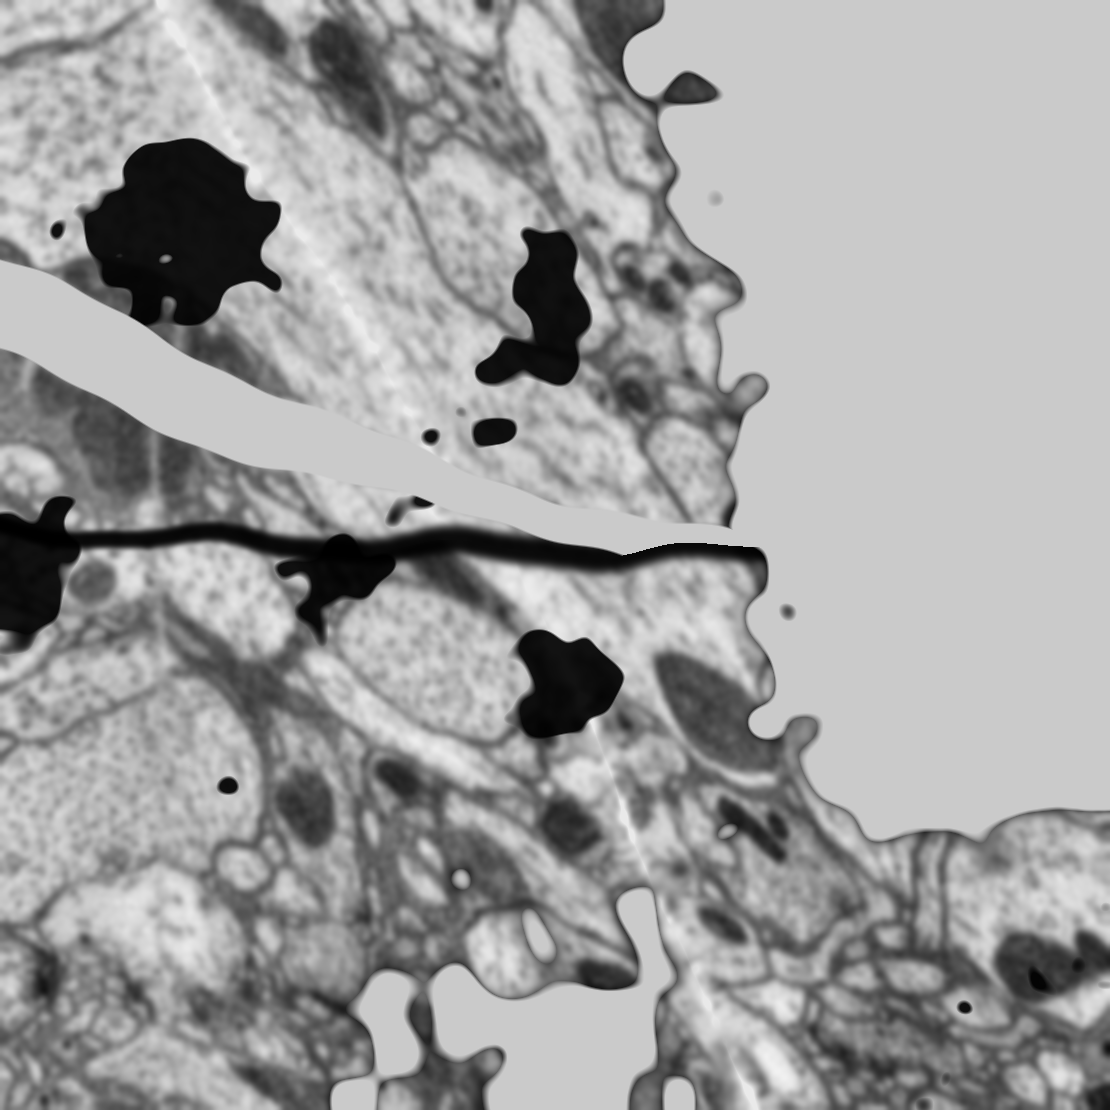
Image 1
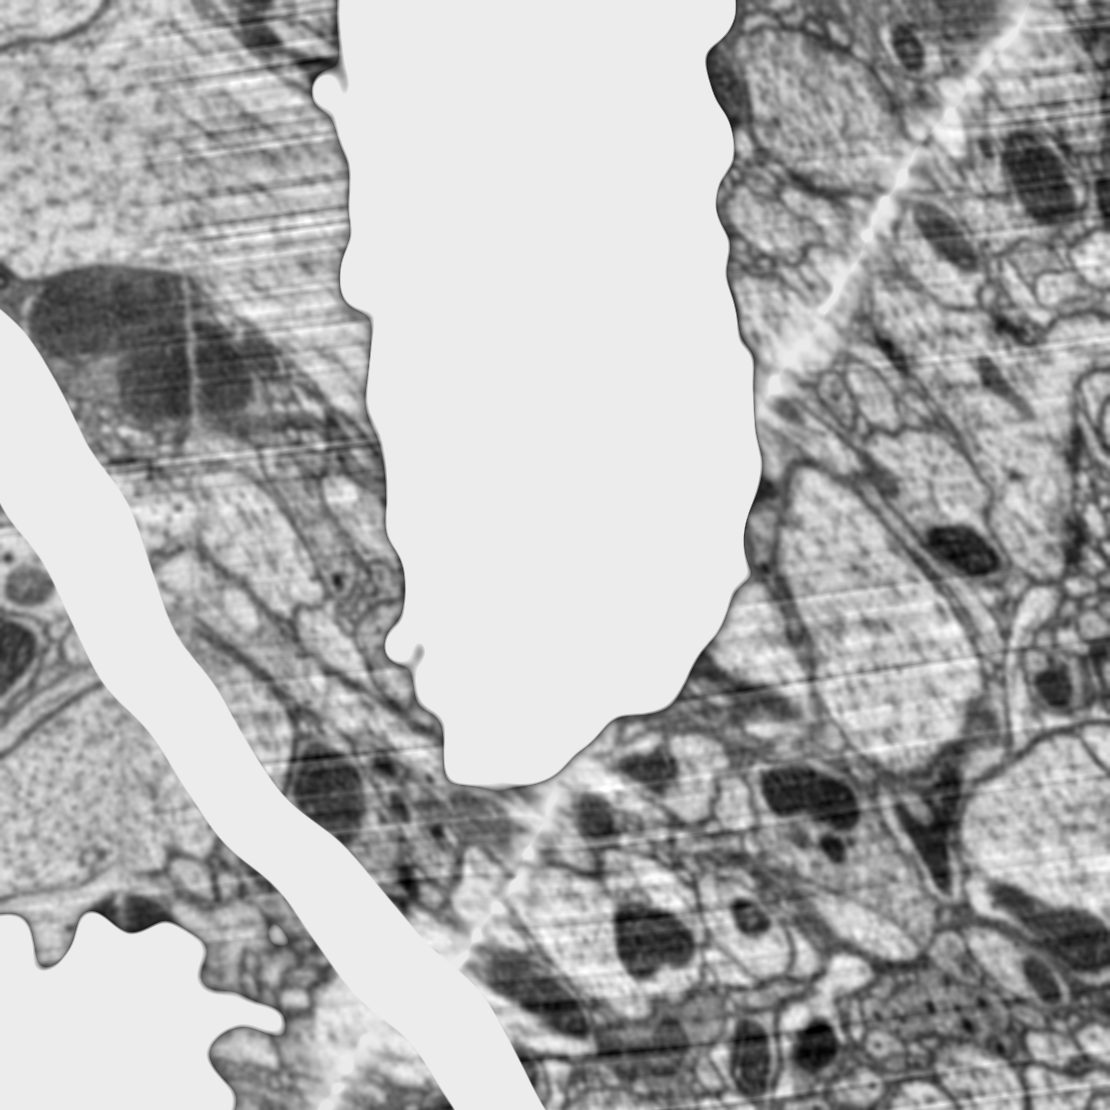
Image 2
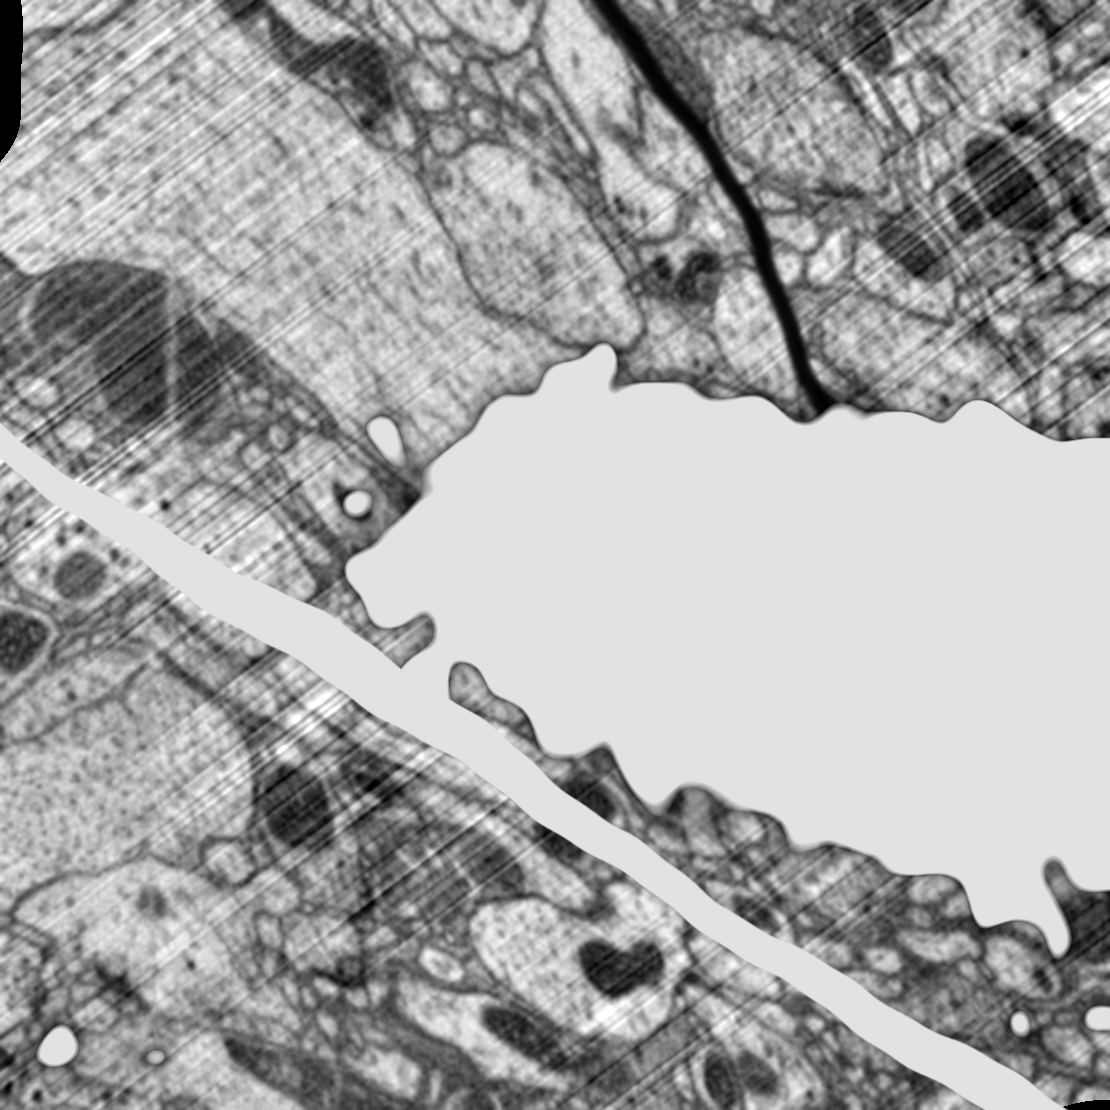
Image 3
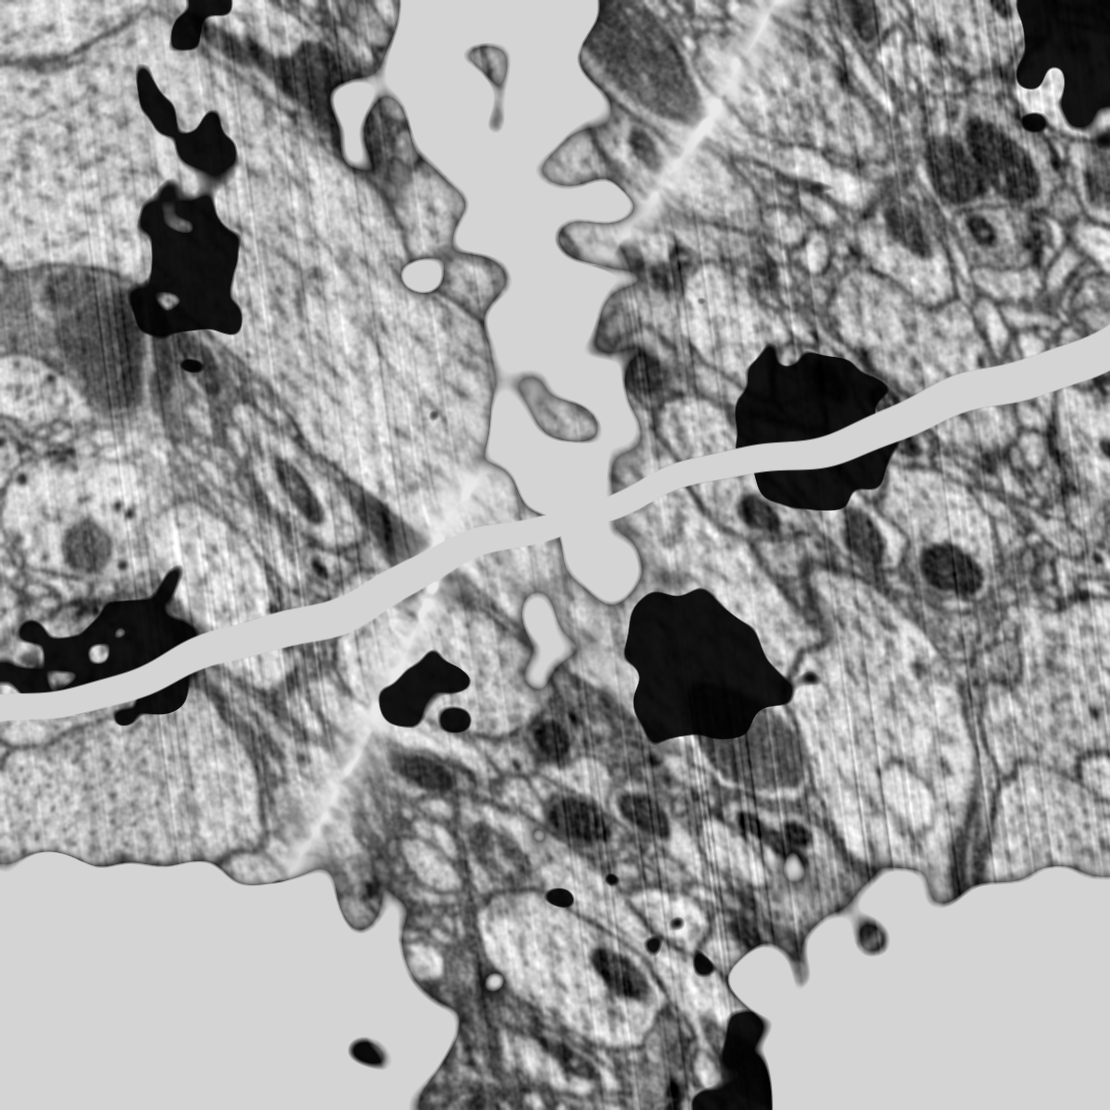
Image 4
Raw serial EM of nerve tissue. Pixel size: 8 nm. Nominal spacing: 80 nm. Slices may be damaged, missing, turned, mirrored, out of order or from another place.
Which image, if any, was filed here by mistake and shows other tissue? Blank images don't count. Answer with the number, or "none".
none

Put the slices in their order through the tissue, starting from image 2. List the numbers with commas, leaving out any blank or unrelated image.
2, 3, 1, 4

